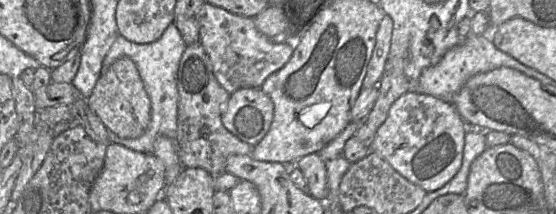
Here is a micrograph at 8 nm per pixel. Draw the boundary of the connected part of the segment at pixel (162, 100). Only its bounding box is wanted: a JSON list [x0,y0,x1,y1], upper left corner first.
[101,22,186,154]

